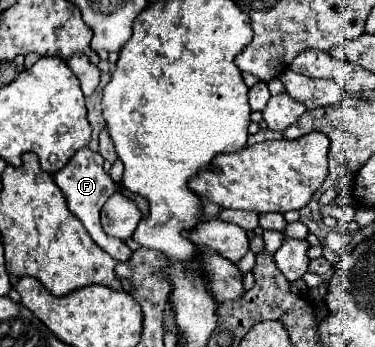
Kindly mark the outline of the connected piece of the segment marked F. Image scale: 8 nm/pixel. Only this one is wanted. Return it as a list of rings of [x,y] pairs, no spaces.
[[[81,148],[75,152],[75,156],[65,164],[65,168],[61,168],[57,174],[55,174],[55,182],[57,186],[61,188],[61,192],[65,194],[65,200],[67,200],[67,206],[69,210],[81,220],[81,224],[85,226],[85,230],[89,232],[89,236],[93,238],[93,242],[103,248],[105,252],[109,252],[117,262],[127,262],[131,258],[131,250],[129,246],[119,240],[119,238],[113,238],[113,236],[107,236],[101,228],[101,222],[99,222],[99,216],[101,216],[101,208],[105,206],[107,198],[111,194],[115,194],[119,190],[119,186],[111,180],[111,176],[105,172],[103,168],[103,158],[89,150],[89,148]]]

